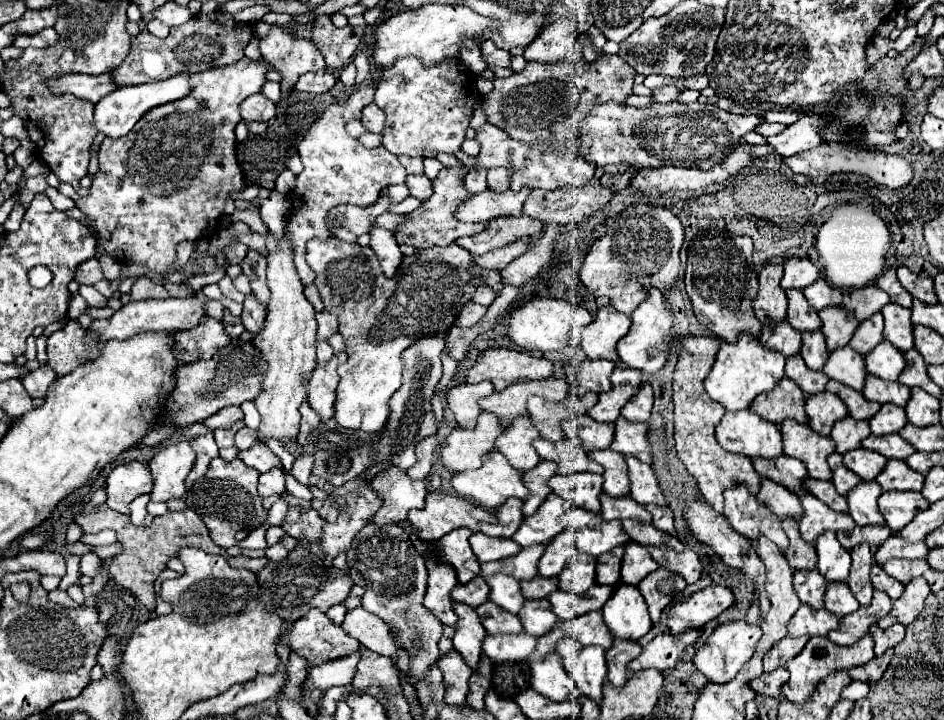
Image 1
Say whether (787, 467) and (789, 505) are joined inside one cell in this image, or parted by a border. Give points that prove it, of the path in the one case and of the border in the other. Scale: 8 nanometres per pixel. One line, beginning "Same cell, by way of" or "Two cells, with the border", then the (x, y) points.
Two cells, with the border (761, 477), (766, 477), (769, 478), (771, 481), (779, 482), (779, 485), (786, 486), (787, 489), (791, 490), (791, 493), (796, 493), (800, 496)

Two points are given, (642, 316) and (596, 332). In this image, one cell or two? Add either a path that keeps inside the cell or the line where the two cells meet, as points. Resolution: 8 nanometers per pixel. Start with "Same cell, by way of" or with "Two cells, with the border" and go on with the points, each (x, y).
Two cells, with the border (619, 364), (616, 346), (618, 340), (620, 340), (620, 338), (623, 338), (628, 333), (628, 330), (630, 330), (630, 326), (632, 325), (631, 315)

